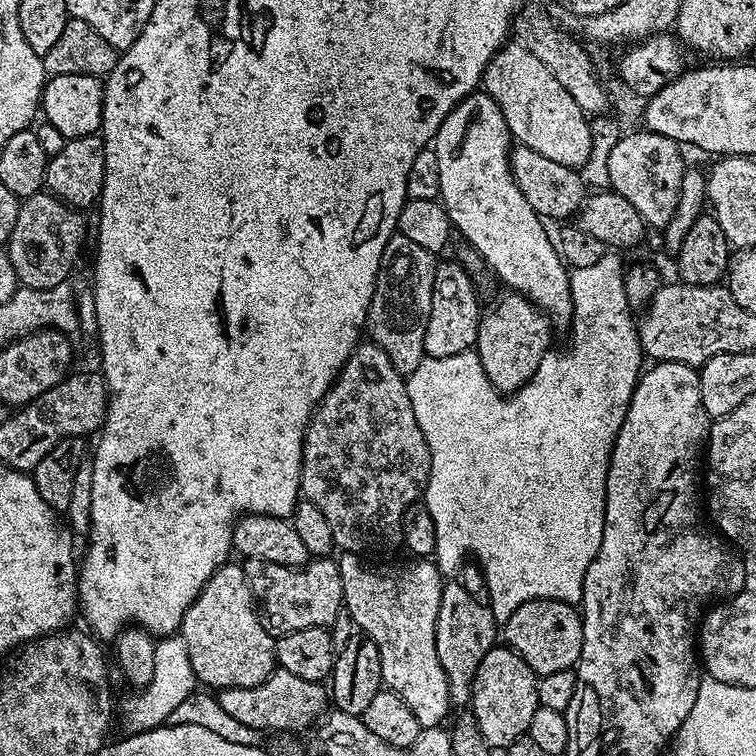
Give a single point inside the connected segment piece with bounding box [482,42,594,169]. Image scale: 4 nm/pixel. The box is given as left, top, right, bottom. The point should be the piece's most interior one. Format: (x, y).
(541, 115)

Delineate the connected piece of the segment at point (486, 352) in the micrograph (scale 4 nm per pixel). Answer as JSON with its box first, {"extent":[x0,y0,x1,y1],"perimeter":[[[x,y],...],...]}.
{"extent":[474,294,549,393],"perimeter":[[[508,294],[493,312],[487,311],[481,315],[474,351],[480,357],[482,370],[496,392],[516,393],[531,380],[542,358],[549,351],[547,322],[549,323],[524,296],[519,294]]]}

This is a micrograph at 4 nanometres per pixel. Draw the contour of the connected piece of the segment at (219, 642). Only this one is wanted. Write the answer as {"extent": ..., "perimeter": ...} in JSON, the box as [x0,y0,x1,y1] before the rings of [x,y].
{"extent":[182,562,277,690],"perimeter":[[[235,562],[223,564],[206,582],[206,586],[184,616],[182,637],[189,651],[190,664],[201,685],[212,690],[226,688],[257,688],[277,667],[276,640],[264,627],[258,608],[252,605],[252,592],[248,589],[248,576]]]}

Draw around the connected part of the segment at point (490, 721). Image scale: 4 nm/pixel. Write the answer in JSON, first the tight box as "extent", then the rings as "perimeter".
{"extent":[470,646,540,750],"perimeter":[[[494,646],[482,658],[482,662],[476,671],[476,677],[472,680],[470,693],[470,709],[476,718],[476,726],[480,730],[479,737],[488,743],[489,749],[507,750],[516,740],[525,735],[530,726],[530,718],[534,718],[537,708],[540,707],[538,690],[536,689],[538,677],[532,667],[524,661],[523,657],[509,646]]]}

